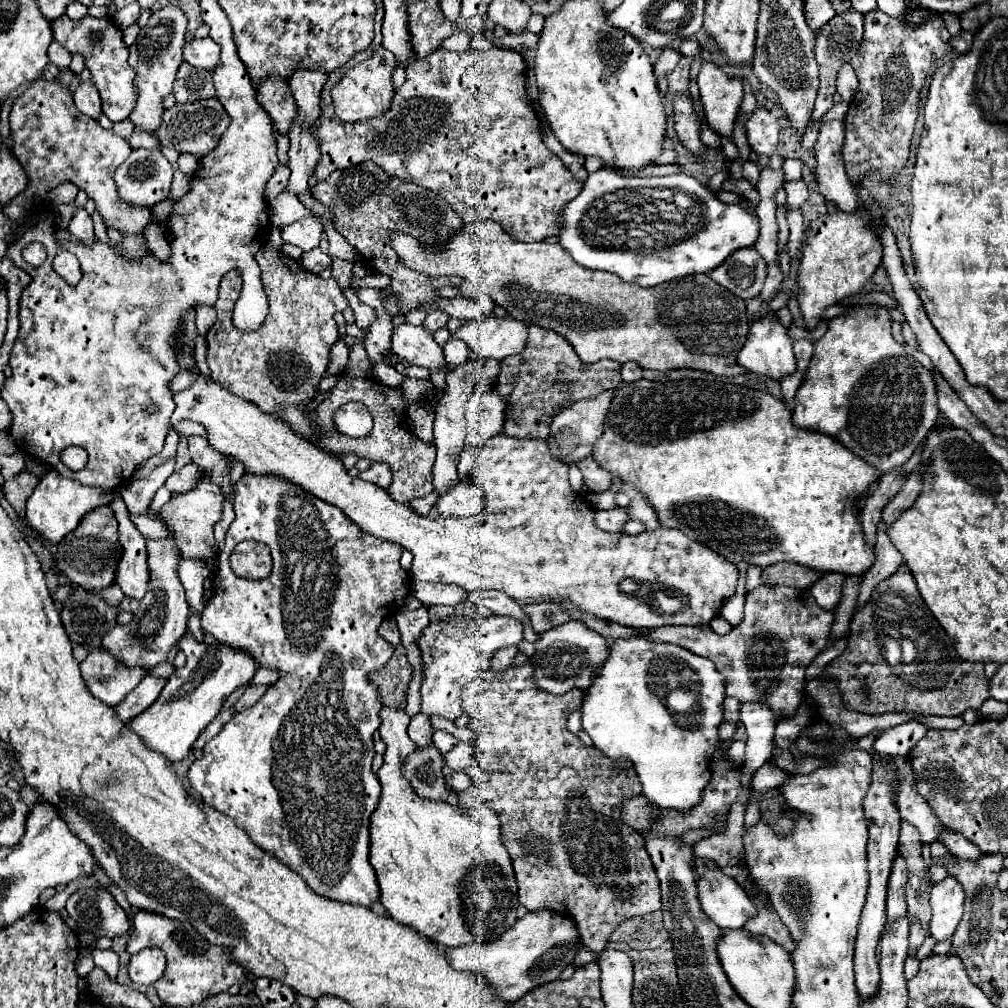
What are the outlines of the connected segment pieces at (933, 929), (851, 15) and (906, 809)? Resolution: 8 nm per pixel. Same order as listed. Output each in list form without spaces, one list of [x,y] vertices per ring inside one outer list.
[[[947,876],[945,880],[933,884],[929,892],[929,904],[931,904],[931,924],[929,932],[939,940],[947,940],[953,936],[961,914],[963,914],[963,886]]]
[[[851,10],[847,14],[837,14],[833,20],[829,20],[825,26],[821,26],[817,34],[817,46],[815,46],[815,58],[819,64],[819,92],[815,100],[813,110],[813,122],[821,122],[827,110],[833,106],[835,96],[835,78],[843,62],[849,62],[855,56],[855,48],[859,46],[859,40],[863,36],[863,14]]]
[[[895,756],[891,760],[895,762],[897,778],[899,778],[899,788],[897,788],[899,792],[895,794],[895,802],[897,802],[897,810],[901,814],[901,820],[907,820],[909,824],[913,824],[919,830],[923,842],[929,844],[929,842],[937,840],[943,824],[931,812],[927,800],[923,800],[923,796],[917,792],[909,758]]]

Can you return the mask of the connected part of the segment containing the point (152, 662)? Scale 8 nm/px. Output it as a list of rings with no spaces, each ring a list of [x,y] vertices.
[[[169,534],[169,540],[165,540],[163,544],[157,544],[155,540],[147,540],[147,552],[149,552],[149,570],[155,572],[155,576],[151,576],[151,580],[149,580],[147,594],[141,600],[141,606],[133,614],[133,620],[129,624],[123,624],[123,626],[121,624],[115,624],[113,628],[109,628],[103,634],[101,650],[113,654],[113,658],[117,658],[123,666],[129,666],[129,668],[131,666],[139,666],[139,668],[151,670],[159,662],[167,662],[169,652],[173,650],[173,646],[183,636],[185,626],[187,626],[187,618],[189,618],[189,606],[187,606],[187,600],[185,600],[183,586],[181,586],[181,582],[177,578],[177,562],[181,560],[181,556],[175,552],[175,544],[171,544],[171,534]]]

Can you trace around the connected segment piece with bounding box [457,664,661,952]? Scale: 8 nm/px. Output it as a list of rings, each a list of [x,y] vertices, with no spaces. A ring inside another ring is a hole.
[[[531,664],[511,666],[507,672],[487,670],[473,680],[463,692],[463,712],[469,716],[469,728],[477,736],[473,744],[475,768],[467,770],[473,784],[457,800],[461,808],[475,808],[475,802],[481,802],[499,816],[503,844],[513,860],[519,902],[529,912],[555,910],[571,916],[583,944],[593,952],[601,952],[623,918],[659,910],[661,894],[645,838],[619,822],[619,800],[641,792],[633,764],[615,766],[599,748],[585,746],[579,736],[567,730],[567,716],[581,700],[583,692],[579,688],[559,696],[535,688]]]

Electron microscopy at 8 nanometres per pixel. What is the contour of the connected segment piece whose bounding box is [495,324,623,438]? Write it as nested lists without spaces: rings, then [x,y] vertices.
[[[531,324],[523,352],[503,360],[501,374],[497,376],[495,392],[507,402],[503,434],[511,438],[547,438],[551,420],[563,408],[605,390],[615,390],[621,382],[619,362],[599,360],[595,364],[583,364],[567,340]]]

